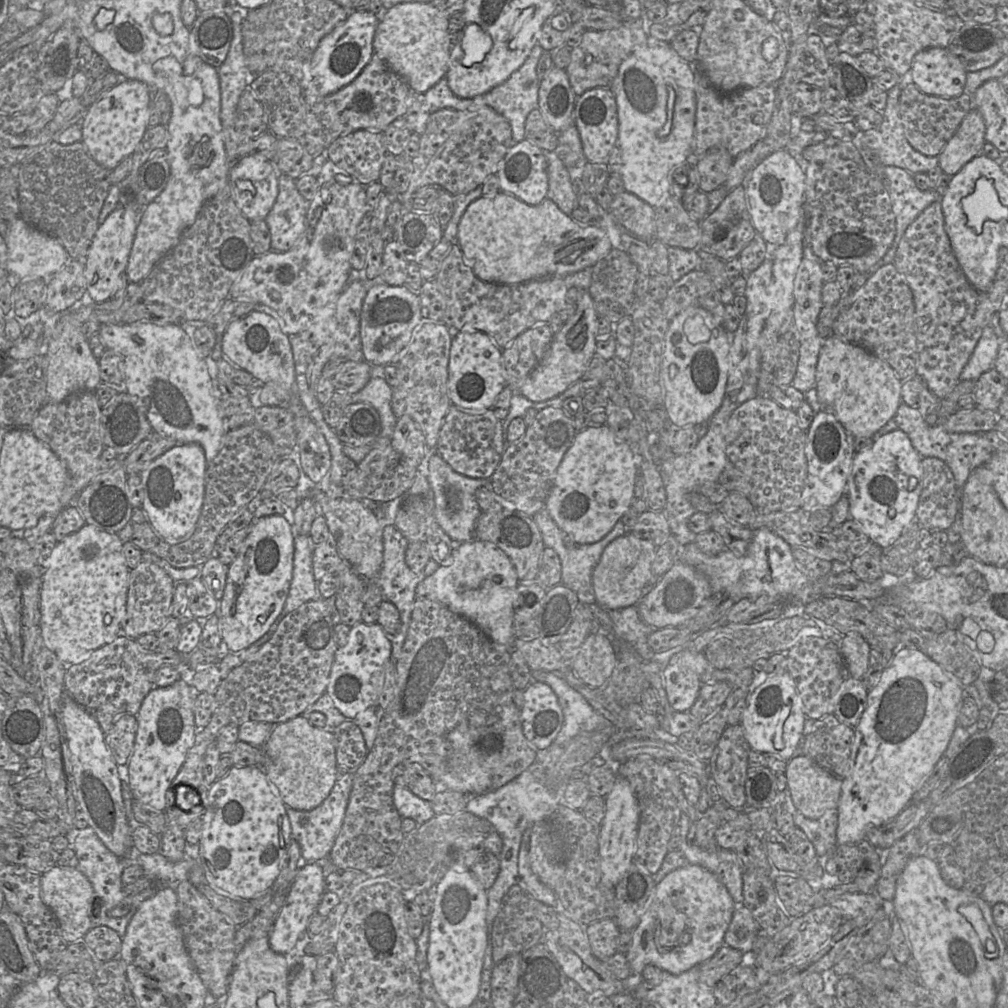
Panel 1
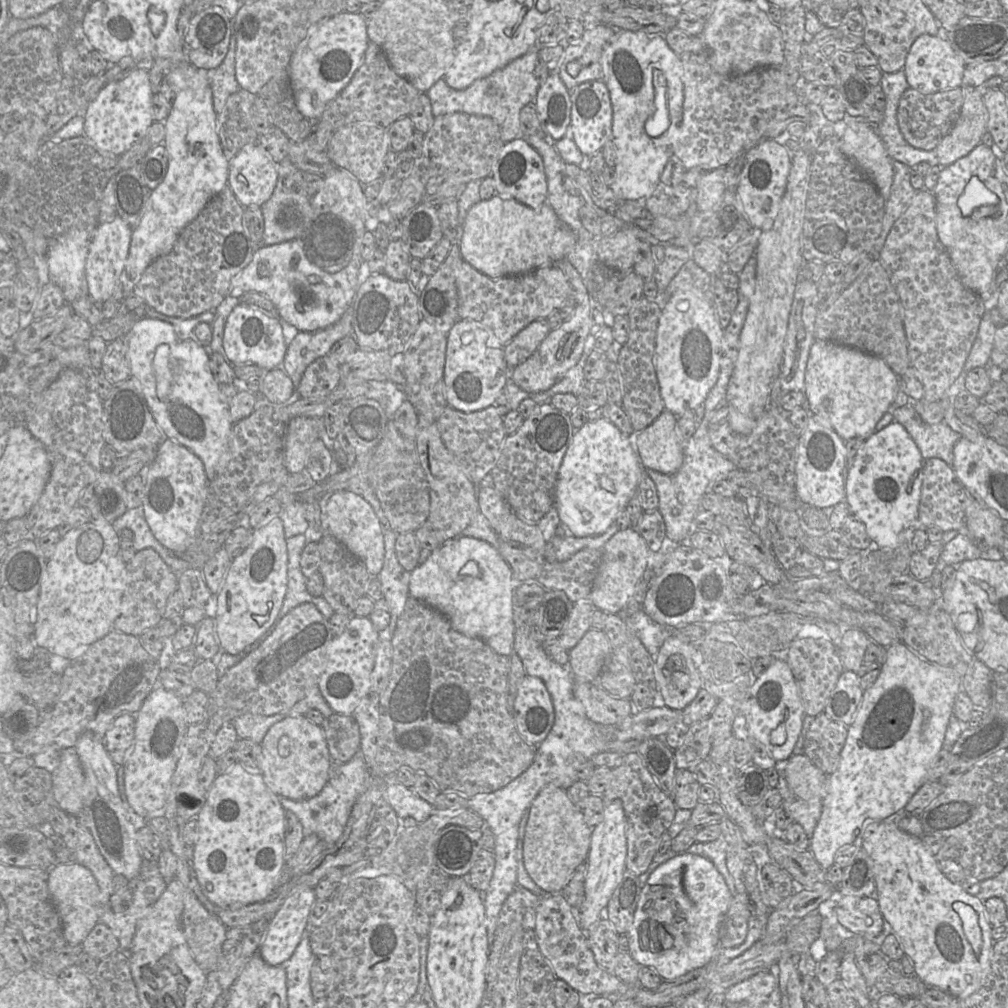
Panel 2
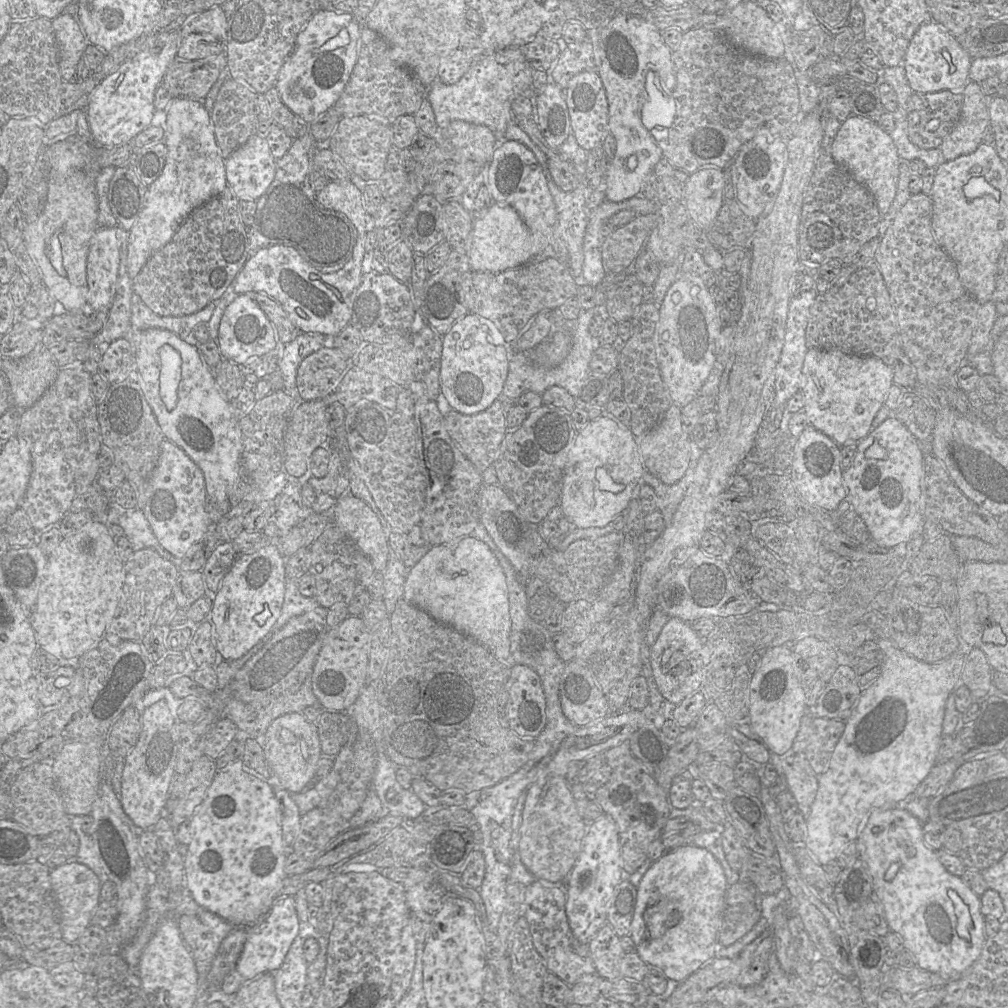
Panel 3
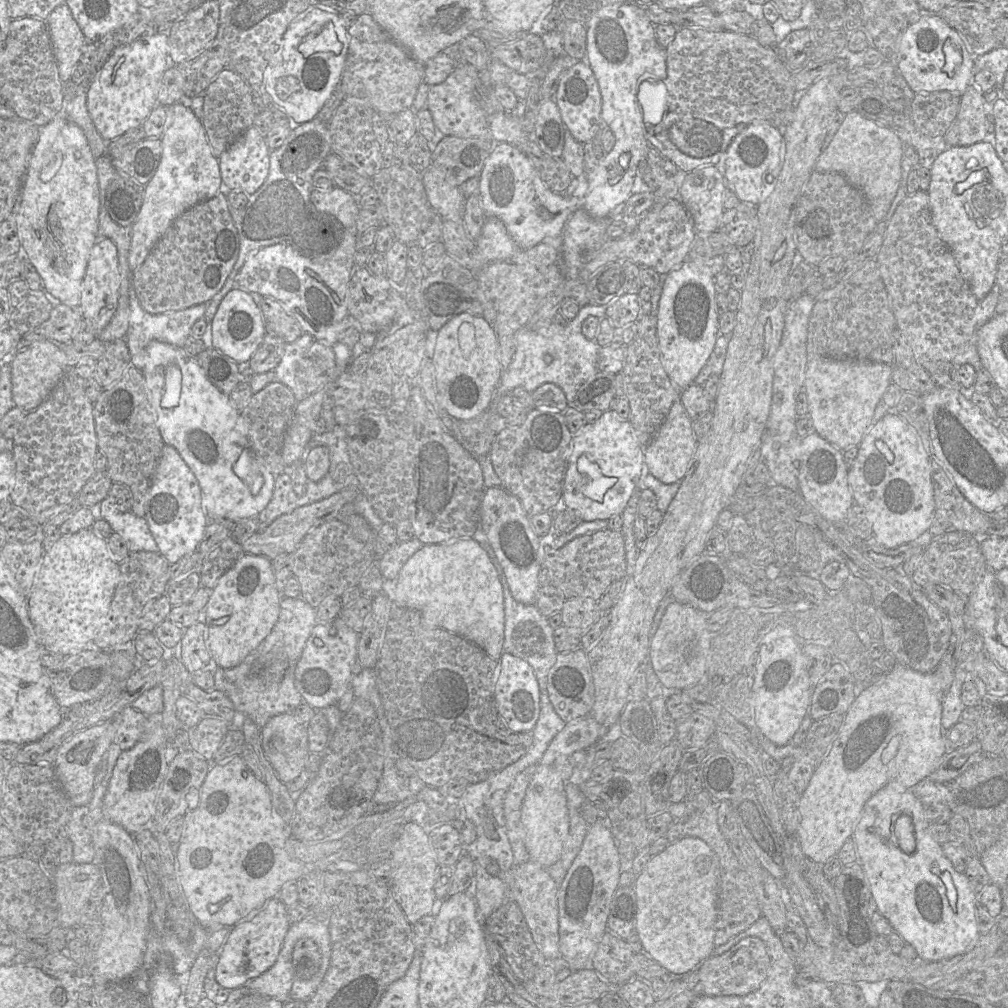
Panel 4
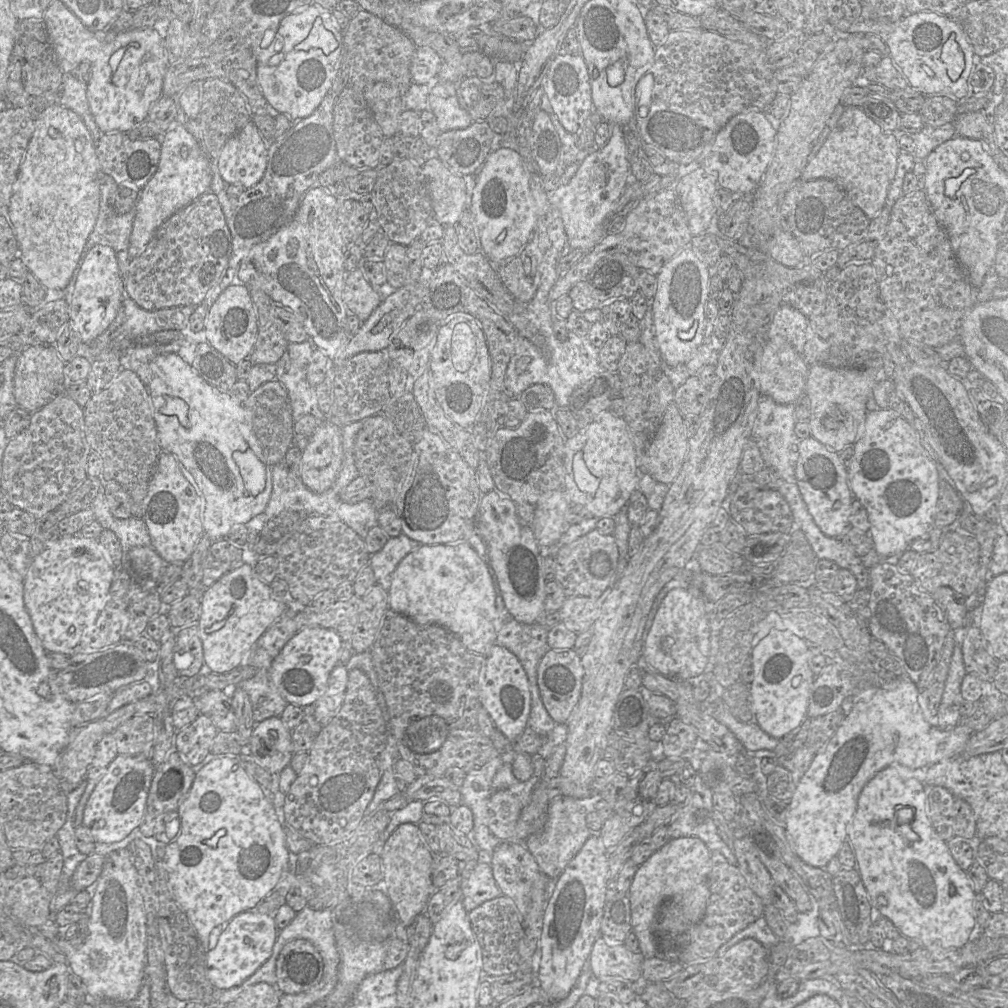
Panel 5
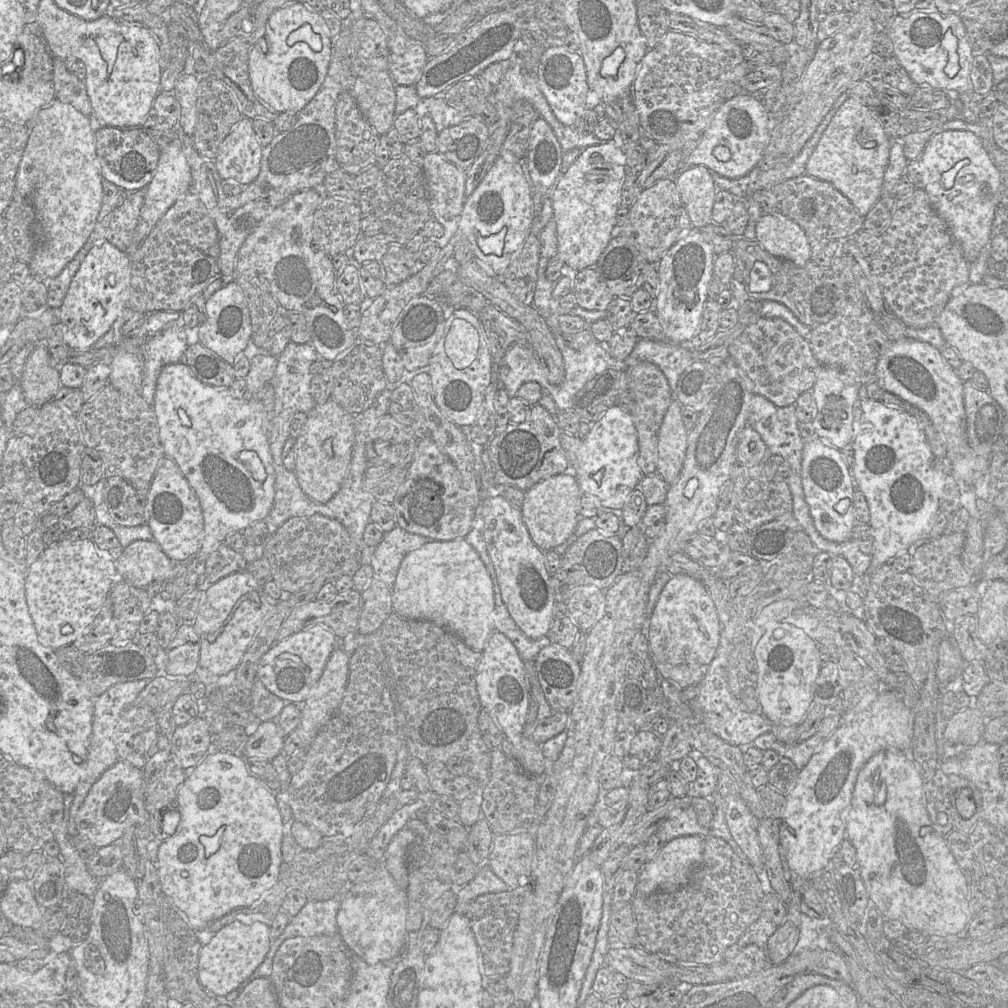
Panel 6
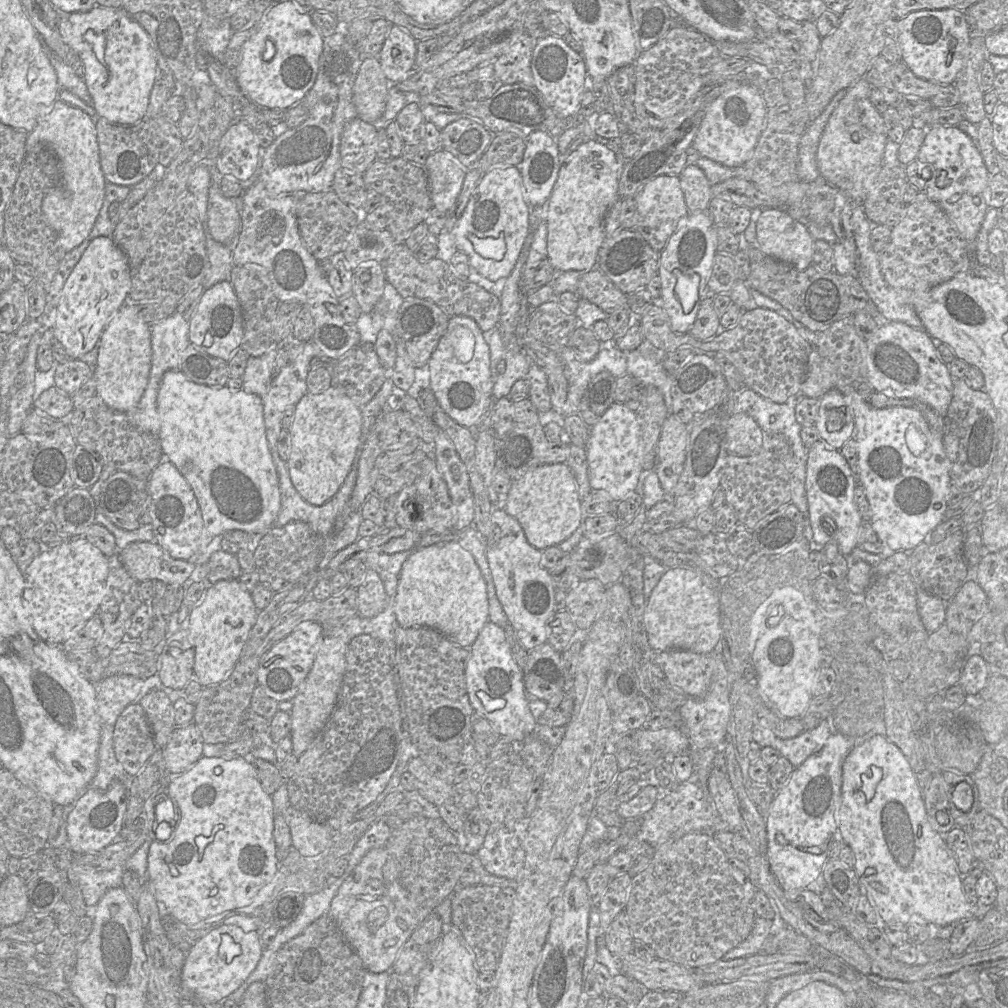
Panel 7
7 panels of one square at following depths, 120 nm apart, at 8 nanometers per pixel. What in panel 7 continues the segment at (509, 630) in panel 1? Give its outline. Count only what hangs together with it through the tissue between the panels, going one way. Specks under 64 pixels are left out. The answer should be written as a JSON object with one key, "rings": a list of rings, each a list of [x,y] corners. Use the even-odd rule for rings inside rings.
{"rings":[[[456,539],[442,541],[425,547],[415,547],[402,565],[393,608],[396,622],[402,627],[425,626],[433,628],[451,642],[471,647],[483,626],[490,621],[486,582],[473,555]]]}

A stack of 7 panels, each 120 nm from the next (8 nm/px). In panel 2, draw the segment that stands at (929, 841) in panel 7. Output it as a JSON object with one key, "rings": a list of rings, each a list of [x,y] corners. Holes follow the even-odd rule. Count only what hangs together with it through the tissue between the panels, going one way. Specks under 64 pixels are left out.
{"rings":[[[872,822],[867,825],[862,834],[861,847],[867,852],[873,861],[873,872],[878,892],[878,904],[884,921],[889,925],[890,930],[899,938],[904,954],[909,956],[914,963],[916,976],[923,981],[928,988],[938,988],[953,996],[965,998],[978,991],[986,981],[991,969],[992,947],[996,942],[991,936],[992,925],[989,923],[984,901],[977,896],[968,894],[960,884],[955,884],[948,880],[939,869],[939,863],[936,861],[926,847],[922,839],[909,835],[900,830],[894,823]]]}

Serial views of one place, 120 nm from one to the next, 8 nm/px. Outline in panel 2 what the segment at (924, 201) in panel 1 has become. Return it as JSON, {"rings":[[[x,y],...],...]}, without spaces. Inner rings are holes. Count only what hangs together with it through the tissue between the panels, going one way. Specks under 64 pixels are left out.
{"rings":[[[893,161],[893,169],[893,183],[890,196],[886,202],[886,211],[883,219],[882,231],[878,239],[875,241],[873,249],[871,250],[871,256],[873,259],[878,257],[878,254],[882,250],[893,224],[908,209],[913,197],[918,192],[912,187],[910,182],[910,167],[901,162]]]}

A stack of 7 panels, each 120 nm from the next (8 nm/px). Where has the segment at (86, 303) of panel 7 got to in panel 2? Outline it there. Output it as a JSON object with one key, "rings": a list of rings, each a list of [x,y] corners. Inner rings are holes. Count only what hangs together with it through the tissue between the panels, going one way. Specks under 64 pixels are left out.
{"rings":[[[121,217],[108,223],[100,224],[92,233],[92,240],[86,259],[85,273],[88,294],[97,304],[102,304],[110,299],[121,285],[121,275],[129,254],[133,228]]]}

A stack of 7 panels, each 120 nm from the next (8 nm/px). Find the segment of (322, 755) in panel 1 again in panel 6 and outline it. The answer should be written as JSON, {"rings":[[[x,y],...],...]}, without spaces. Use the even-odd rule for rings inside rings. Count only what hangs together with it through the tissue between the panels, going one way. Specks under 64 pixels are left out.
{"rings":[[[276,720],[261,722],[257,730],[248,736],[242,755],[272,761],[282,753],[285,737]]]}

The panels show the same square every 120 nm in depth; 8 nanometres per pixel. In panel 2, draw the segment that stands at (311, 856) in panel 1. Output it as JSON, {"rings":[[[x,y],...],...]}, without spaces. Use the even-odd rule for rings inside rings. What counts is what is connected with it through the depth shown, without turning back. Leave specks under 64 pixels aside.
{"rings":[[[359,750],[351,760],[341,764],[335,776],[328,780],[316,796],[307,800],[292,800],[283,796],[278,797],[283,808],[286,811],[293,812],[298,817],[304,830],[304,836],[315,834],[330,847],[343,834],[354,804],[370,784],[371,775],[363,754]]]}

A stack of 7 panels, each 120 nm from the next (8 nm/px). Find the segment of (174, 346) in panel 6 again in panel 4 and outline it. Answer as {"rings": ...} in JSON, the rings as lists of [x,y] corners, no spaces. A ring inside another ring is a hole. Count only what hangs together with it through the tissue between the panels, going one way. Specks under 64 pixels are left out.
{"rings":[[[133,284],[129,291],[129,301],[130,318],[125,341],[129,349],[131,366],[139,371],[142,371],[146,364],[146,348],[150,342],[161,341],[172,346],[183,347],[186,339],[191,335],[192,326],[204,317],[207,308],[207,303],[201,303],[183,310],[151,314],[141,306]]]}

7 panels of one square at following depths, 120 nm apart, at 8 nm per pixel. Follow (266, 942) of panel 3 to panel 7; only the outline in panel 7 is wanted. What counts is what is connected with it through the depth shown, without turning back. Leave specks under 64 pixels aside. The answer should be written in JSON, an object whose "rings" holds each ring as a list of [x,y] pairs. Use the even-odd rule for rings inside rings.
{"rings":[[[221,924],[197,940],[189,949],[181,970],[180,987],[183,990],[188,990],[199,1001],[222,1003],[254,971],[262,953],[263,948],[260,943],[260,931],[244,932],[237,926]]]}

